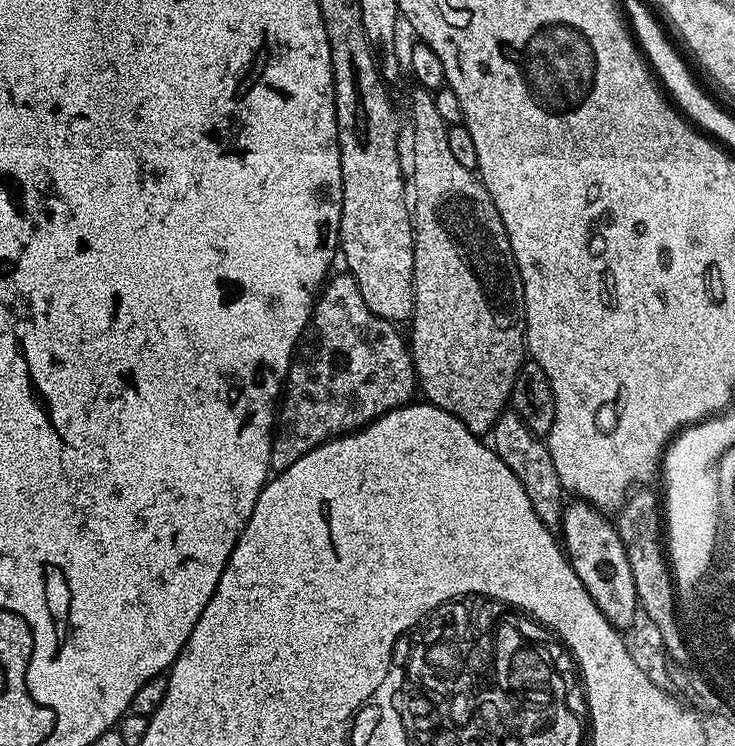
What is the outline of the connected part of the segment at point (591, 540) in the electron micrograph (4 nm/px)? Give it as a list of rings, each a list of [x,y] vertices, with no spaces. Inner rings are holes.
[[[579,498],[565,503],[564,517],[561,518],[559,527],[559,531],[564,532],[562,547],[569,566],[574,574],[578,574],[578,582],[582,582],[582,586],[586,586],[586,594],[594,598],[594,606],[602,610],[604,617],[615,628],[627,630],[638,611],[634,575],[630,570],[627,550],[617,532],[617,525],[604,516],[607,515],[601,509],[593,508]]]

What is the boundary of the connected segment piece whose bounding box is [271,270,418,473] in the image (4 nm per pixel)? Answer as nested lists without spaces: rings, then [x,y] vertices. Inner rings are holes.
[[[340,270],[321,287],[303,337],[293,355],[292,365],[282,385],[282,399],[278,404],[278,423],[272,442],[273,473],[289,468],[302,454],[314,450],[338,436],[346,436],[373,424],[378,417],[400,408],[417,395],[416,368],[412,365],[409,345],[400,337],[395,323],[375,316],[358,290],[351,272]]]

